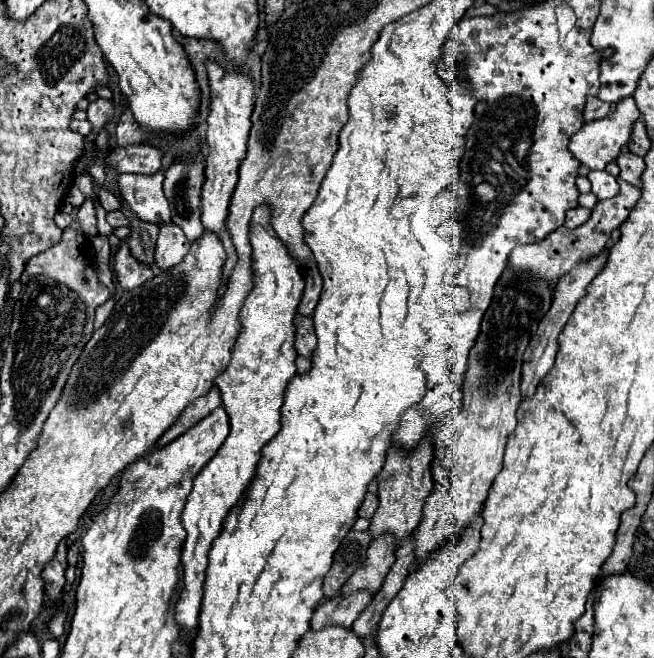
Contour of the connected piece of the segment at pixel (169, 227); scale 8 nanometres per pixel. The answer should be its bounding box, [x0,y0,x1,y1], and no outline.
[156,224,190,270]

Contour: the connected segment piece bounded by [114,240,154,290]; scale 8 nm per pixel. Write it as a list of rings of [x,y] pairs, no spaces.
[[[126,240],[120,242],[120,248],[114,254],[114,272],[124,290],[132,290],[154,276],[152,268],[140,264],[136,258],[132,258]]]

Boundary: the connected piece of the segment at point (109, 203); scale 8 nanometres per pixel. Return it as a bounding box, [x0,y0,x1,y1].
[98,190,120,212]

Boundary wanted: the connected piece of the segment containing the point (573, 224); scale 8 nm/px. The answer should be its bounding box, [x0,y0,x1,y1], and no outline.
[564,206,590,230]

